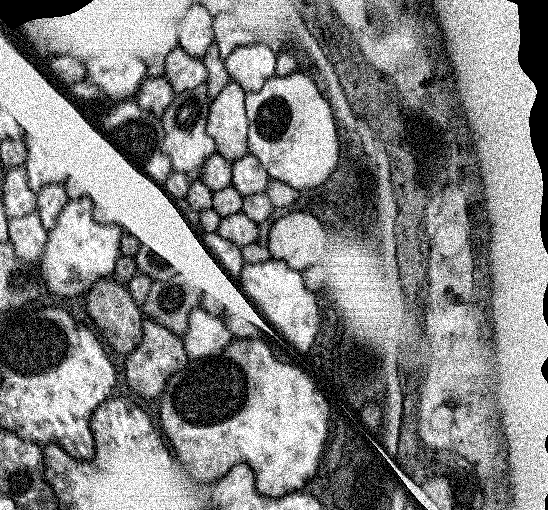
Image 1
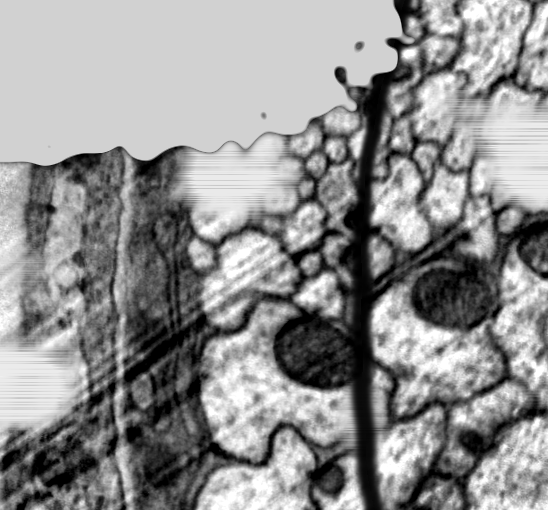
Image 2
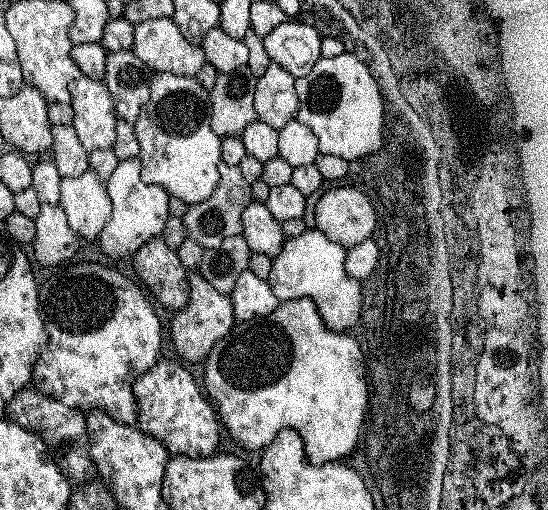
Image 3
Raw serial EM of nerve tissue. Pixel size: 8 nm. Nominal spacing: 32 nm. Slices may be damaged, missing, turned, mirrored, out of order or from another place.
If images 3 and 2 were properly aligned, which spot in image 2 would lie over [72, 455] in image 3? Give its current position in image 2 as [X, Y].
[462, 448]

